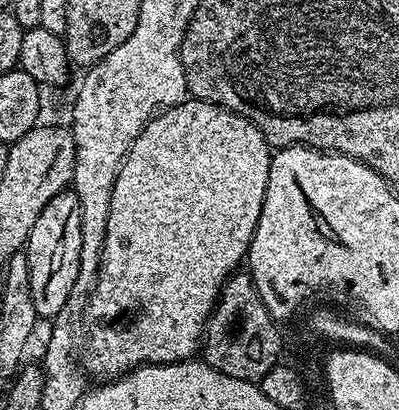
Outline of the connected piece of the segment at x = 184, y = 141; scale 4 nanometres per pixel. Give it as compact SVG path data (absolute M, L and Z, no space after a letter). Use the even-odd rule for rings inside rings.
M187 99L182 105L171 107L166 113L160 113L135 139L129 148L121 169L117 172L117 182L113 188L111 215L107 221L107 235L103 239L101 266L97 272L97 282L89 298L87 317L89 313L89 338L83 341L83 369L86 374L101 377L97 379L116 379L122 373L137 368L138 365L166 365L176 361L188 361L193 353L202 348L205 336L205 324L217 306L217 298L225 287L225 282L238 272L237 265L246 260L249 244L255 235L255 227L259 223L259 215L263 207L263 199L267 191L269 178L269 146L259 127L251 123L240 113L233 113L221 105L212 105L206 101Z

